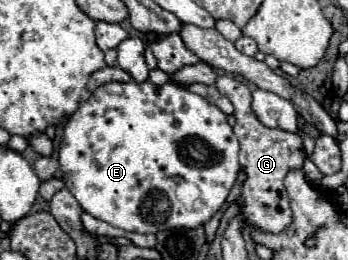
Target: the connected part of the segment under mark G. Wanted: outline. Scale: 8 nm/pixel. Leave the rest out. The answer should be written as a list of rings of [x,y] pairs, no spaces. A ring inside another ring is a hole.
[[[219,76],[215,86],[235,106],[237,122],[233,126],[233,132],[241,146],[239,164],[247,176],[241,186],[241,196],[237,198],[237,204],[247,224],[271,234],[279,234],[287,230],[293,220],[293,214],[289,208],[289,196],[287,196],[283,180],[289,172],[303,168],[303,162],[307,158],[303,150],[303,138],[297,132],[283,132],[279,128],[267,128],[265,124],[261,124],[251,110],[251,90],[245,84],[233,80],[231,76]]]

